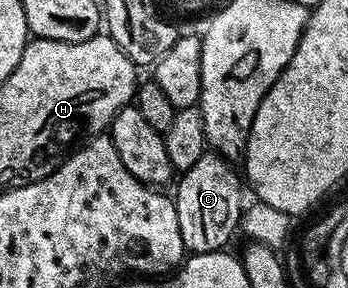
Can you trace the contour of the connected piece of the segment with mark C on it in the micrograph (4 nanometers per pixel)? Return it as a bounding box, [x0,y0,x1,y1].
[172,153,244,255]

